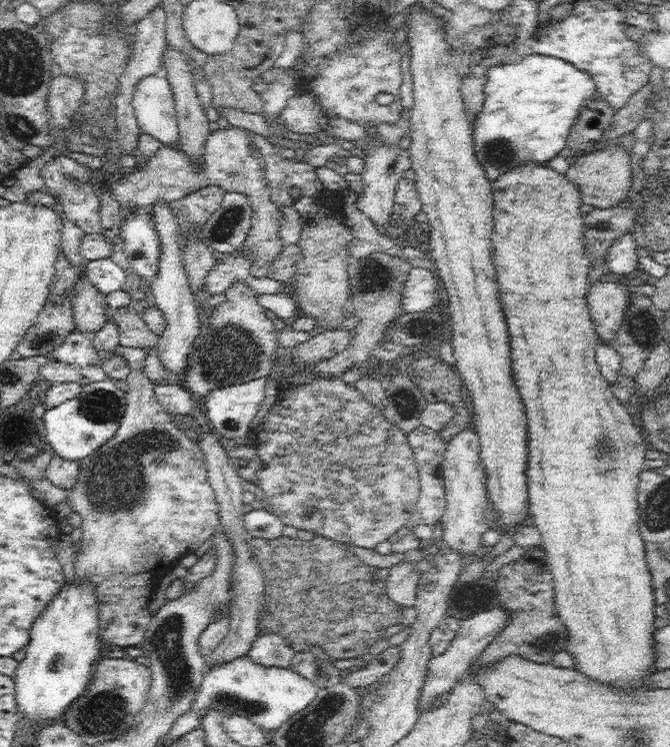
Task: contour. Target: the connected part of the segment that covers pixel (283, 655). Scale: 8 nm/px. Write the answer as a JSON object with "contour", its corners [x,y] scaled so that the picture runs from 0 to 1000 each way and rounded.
{"contour":[[[391,847],[382,855],[369,874],[373,884],[394,892],[431,894],[442,871],[436,869],[427,854],[412,847]]]}

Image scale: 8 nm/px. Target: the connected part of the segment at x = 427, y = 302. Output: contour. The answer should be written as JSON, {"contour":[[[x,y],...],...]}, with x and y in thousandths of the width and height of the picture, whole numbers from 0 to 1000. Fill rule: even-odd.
{"contour":[[[613,357],[609,375],[600,386],[600,420],[639,415],[649,407],[651,390],[655,384],[654,371],[639,359]]]}

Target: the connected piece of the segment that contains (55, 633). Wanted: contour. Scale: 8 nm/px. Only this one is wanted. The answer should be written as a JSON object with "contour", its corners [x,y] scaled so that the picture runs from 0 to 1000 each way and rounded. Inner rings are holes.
{"contour":[[[133,776],[104,782],[96,778],[87,795],[78,806],[63,817],[63,822],[51,830],[45,841],[45,861],[39,867],[39,877],[21,900],[22,936],[31,959],[48,964],[55,973],[63,973],[78,965],[94,961],[101,945],[128,924],[139,905],[140,892],[148,884],[152,861],[148,857],[148,819],[143,797]]]}

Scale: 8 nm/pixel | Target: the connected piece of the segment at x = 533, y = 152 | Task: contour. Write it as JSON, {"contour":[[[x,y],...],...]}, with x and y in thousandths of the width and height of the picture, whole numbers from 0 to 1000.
{"contour":[[[797,72],[766,86],[734,88],[725,99],[722,139],[707,161],[706,186],[710,213],[733,242],[773,220],[815,220],[833,209],[866,145],[893,124],[881,99],[818,74]]]}

